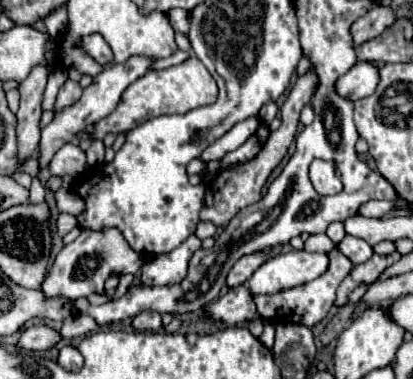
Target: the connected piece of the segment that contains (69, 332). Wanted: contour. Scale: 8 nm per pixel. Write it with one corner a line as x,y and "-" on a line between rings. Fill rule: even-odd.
73,314
69,316
65,322
63,322
63,328
59,330
59,334
65,338
65,340
73,340
73,338
81,338
85,336
87,332
95,330
97,328
97,322
89,316
81,316
81,314

